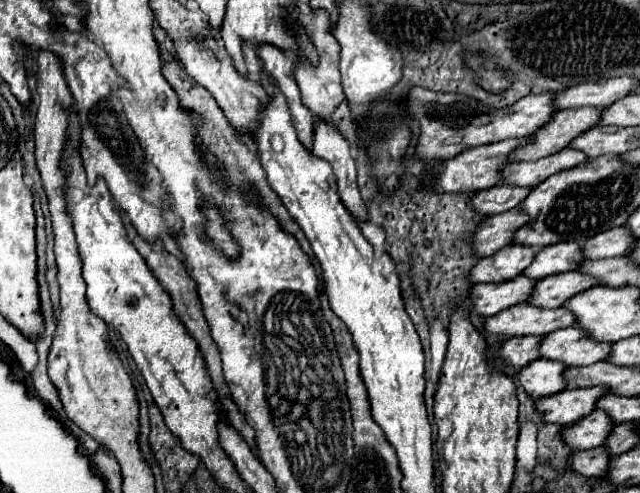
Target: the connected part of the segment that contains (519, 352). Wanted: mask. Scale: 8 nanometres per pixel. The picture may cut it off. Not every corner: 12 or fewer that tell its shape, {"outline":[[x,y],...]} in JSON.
{"outline":[[535,335],[509,337],[499,355],[513,367],[525,367],[537,355]]}

